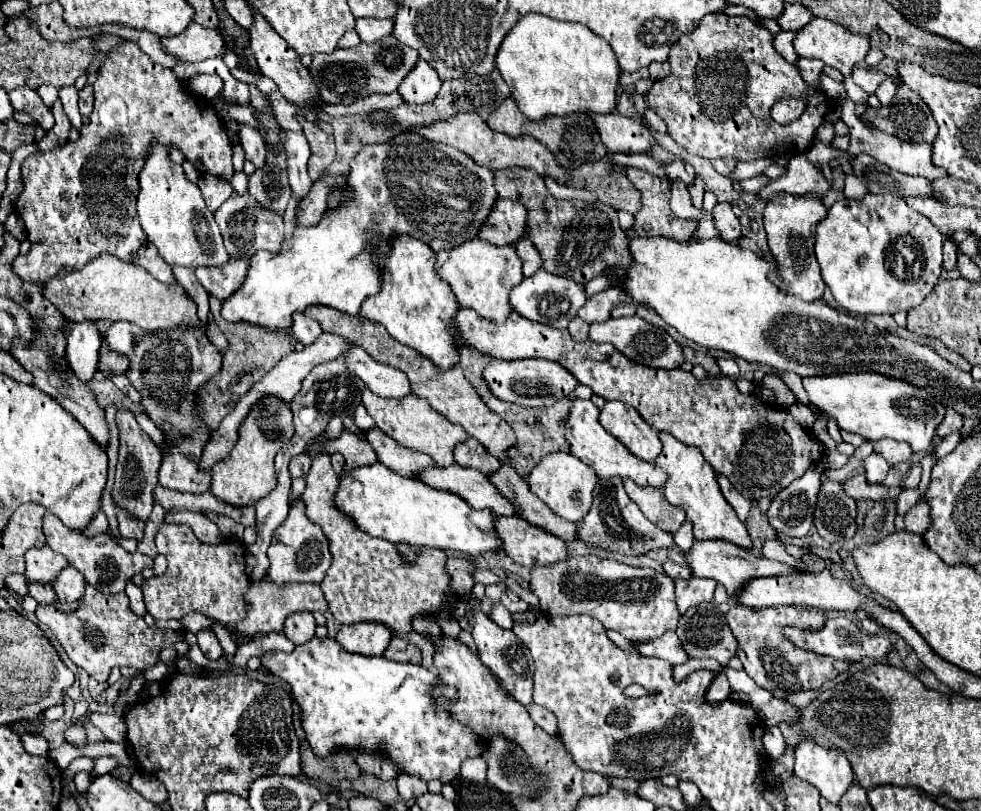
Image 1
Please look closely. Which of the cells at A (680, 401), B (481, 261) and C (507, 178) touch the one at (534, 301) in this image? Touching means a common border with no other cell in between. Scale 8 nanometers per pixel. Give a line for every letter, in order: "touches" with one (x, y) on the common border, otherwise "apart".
A: touches (537, 321)
B: touches (510, 293)
C: touches (560, 275)

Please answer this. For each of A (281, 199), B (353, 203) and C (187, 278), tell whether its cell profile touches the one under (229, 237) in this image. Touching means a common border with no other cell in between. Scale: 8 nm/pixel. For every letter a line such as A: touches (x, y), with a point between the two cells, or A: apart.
A: touches (262, 205)
B: touches (267, 250)
C: apart

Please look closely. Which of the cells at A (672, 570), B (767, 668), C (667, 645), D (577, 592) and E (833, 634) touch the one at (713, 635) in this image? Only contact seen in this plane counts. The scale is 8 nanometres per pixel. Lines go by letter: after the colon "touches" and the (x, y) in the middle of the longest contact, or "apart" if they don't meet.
A: apart
B: touches (732, 634)
C: touches (681, 644)
D: touches (677, 622)
E: apart

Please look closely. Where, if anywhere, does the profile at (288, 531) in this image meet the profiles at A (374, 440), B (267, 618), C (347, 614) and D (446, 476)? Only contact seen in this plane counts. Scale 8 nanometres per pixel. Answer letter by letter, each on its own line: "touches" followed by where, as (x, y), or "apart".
A: apart
B: touches (290, 583)
C: touches (323, 535)
D: apart

